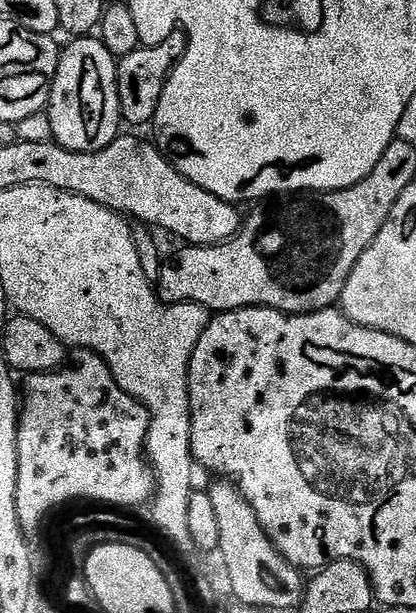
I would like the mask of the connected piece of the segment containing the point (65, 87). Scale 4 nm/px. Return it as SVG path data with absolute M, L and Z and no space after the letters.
M77 38L69 43L73 44L64 45L61 48L59 66L53 79L47 105L51 136L57 145L72 152L98 152L117 139L123 128L119 90L114 86L117 75L117 60L99 38Z

